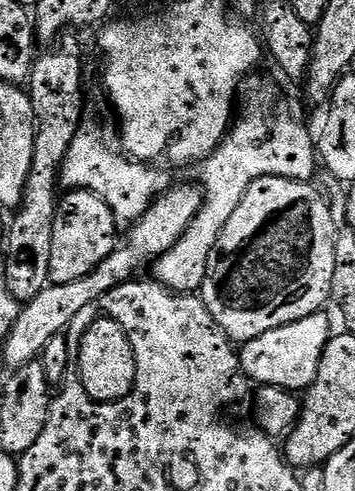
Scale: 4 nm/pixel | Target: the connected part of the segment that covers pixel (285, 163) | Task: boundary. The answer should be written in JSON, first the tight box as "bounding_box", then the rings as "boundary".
{"bounding_box":[152,74,319,294],"boundary":[[[250,74],[241,81],[239,85],[239,95],[235,100],[235,119],[232,121],[229,132],[225,140],[206,160],[200,161],[201,180],[200,187],[205,194],[205,203],[201,205],[199,214],[187,226],[183,238],[155,261],[152,265],[152,275],[158,284],[169,288],[173,292],[183,292],[186,294],[197,294],[201,291],[201,283],[207,274],[207,262],[211,258],[211,250],[223,234],[223,226],[231,219],[231,214],[235,214],[235,206],[243,202],[245,191],[251,187],[259,178],[268,176],[278,176],[288,180],[312,181],[313,175],[319,172],[319,148],[315,143],[315,136],[309,133],[309,128],[293,113],[293,108],[287,101],[281,100],[281,88],[273,80],[268,80],[265,76]]]}

